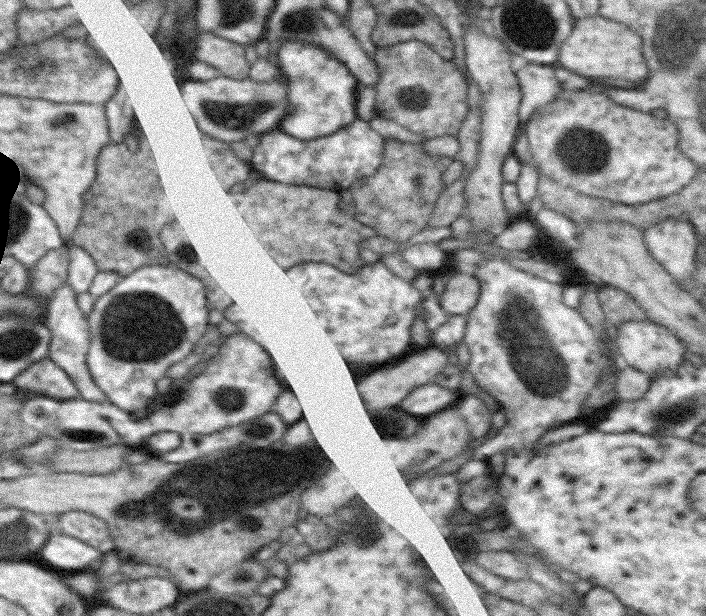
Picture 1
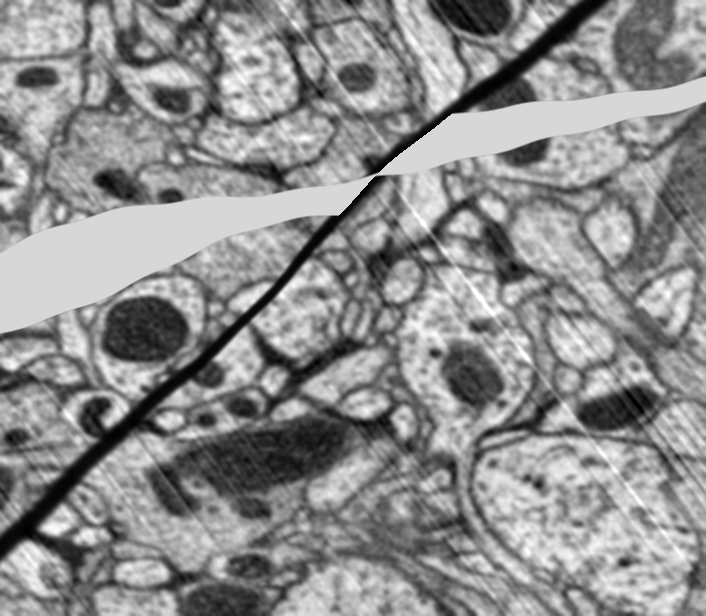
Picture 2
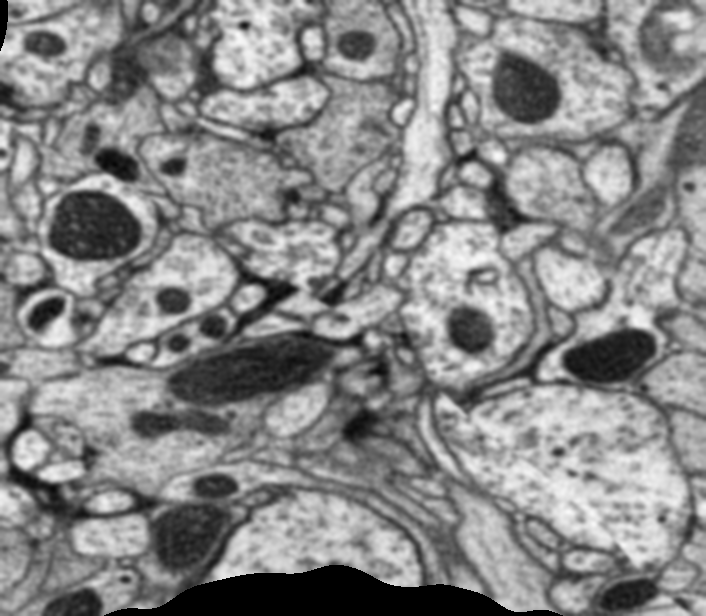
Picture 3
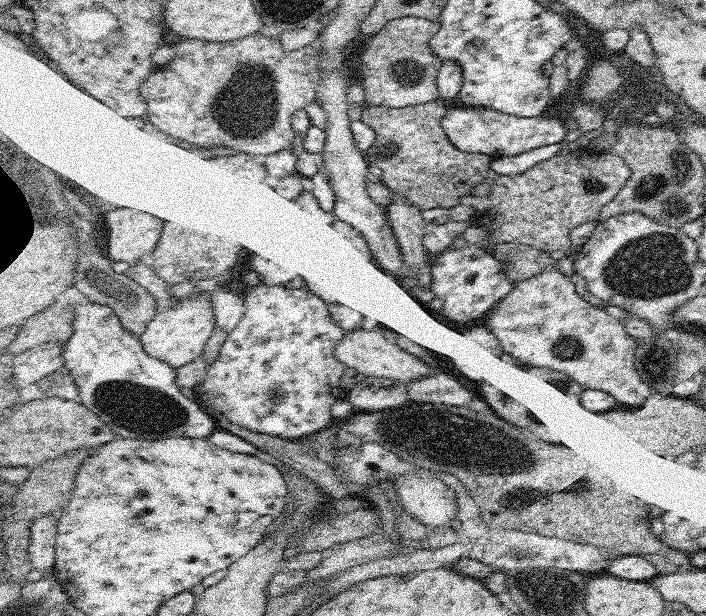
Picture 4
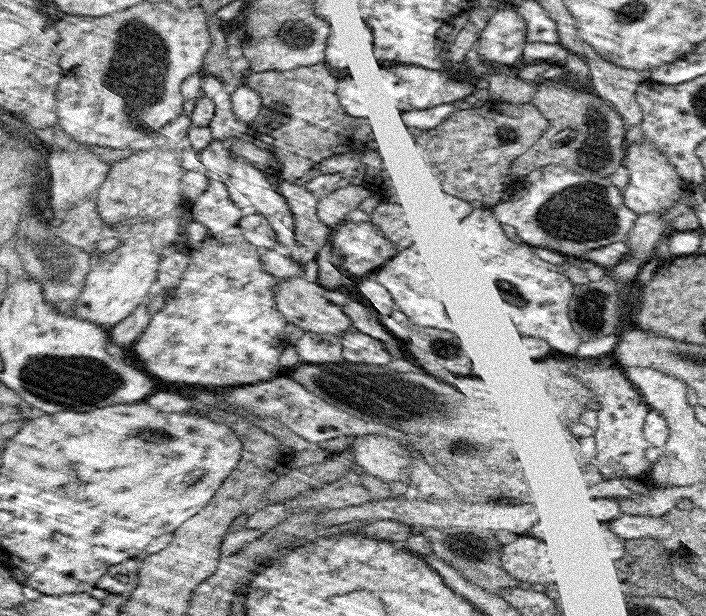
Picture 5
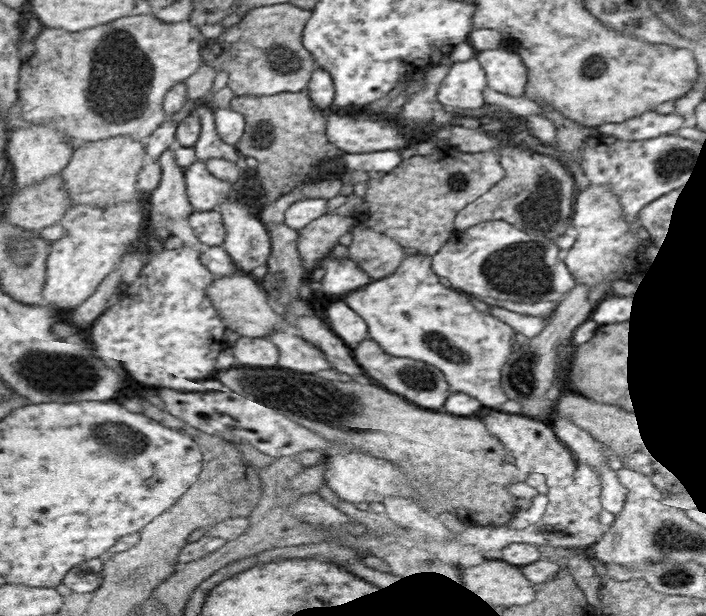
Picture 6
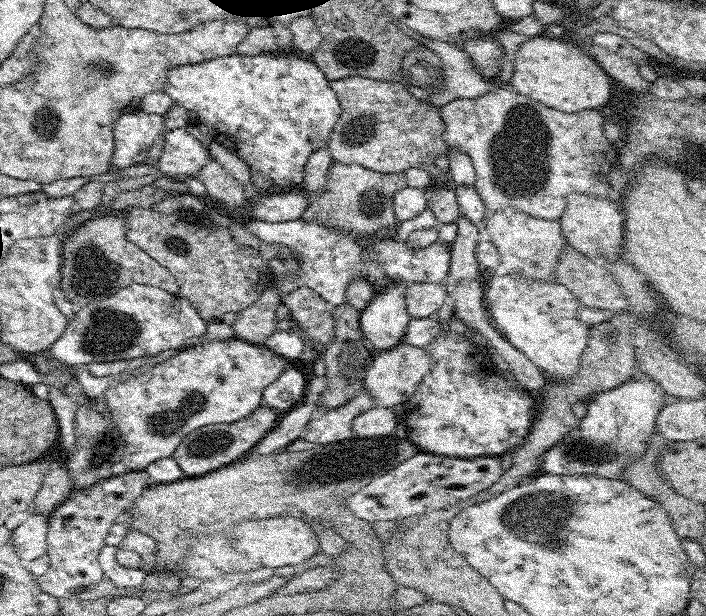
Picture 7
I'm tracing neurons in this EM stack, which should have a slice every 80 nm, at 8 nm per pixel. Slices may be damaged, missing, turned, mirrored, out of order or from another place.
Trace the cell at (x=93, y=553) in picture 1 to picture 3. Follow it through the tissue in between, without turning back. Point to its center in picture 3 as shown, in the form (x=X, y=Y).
(x=30, y=449)

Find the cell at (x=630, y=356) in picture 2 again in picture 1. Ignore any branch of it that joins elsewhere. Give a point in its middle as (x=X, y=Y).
(x=677, y=400)

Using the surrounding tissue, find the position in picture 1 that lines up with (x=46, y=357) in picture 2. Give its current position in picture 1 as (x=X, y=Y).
(x=36, y=359)

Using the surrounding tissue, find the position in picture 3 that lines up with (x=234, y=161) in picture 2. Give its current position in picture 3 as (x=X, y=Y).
(x=234, y=125)

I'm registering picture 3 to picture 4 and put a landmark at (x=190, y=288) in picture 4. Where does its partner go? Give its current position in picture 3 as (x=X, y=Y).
(x=548, y=222)

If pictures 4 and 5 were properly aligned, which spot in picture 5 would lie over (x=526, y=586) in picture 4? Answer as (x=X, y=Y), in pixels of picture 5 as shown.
(x=449, y=546)

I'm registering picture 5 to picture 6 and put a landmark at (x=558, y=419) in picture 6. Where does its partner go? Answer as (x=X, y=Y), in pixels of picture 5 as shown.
(x=630, y=360)

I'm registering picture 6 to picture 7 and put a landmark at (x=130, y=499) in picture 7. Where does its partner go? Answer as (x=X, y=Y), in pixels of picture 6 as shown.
(x=497, y=436)

